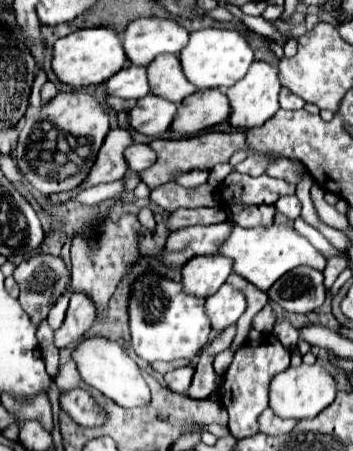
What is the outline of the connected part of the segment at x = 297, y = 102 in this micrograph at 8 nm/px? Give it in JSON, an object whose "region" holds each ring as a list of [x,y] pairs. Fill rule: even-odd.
{"region":[[[287,87],[281,89],[281,107],[283,109],[301,109],[303,105],[305,105],[305,101],[299,95],[295,95]]]}

